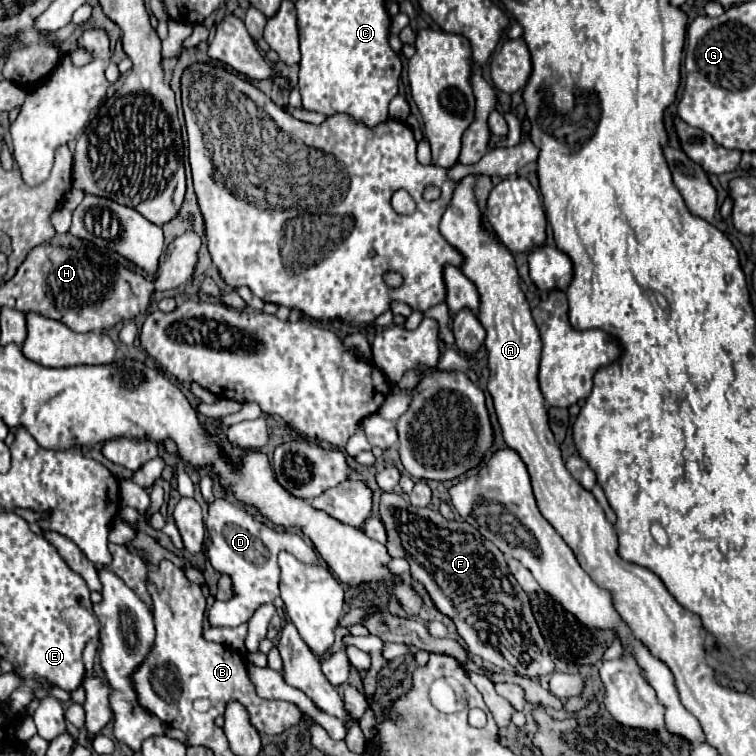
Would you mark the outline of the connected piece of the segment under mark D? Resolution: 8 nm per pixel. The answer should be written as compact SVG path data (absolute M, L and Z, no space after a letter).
M215 498L207 508L207 534L211 540L211 546L207 550L207 558L213 564L217 572L223 572L231 576L235 598L229 602L215 602L207 614L211 626L239 626L251 618L251 614L263 606L273 602L279 596L279 566L277 566L277 554L281 550L287 550L295 554L299 560L313 564L317 560L317 552L303 534L293 530L279 530L271 528L259 520L255 520L245 508L231 504L225 498Z

